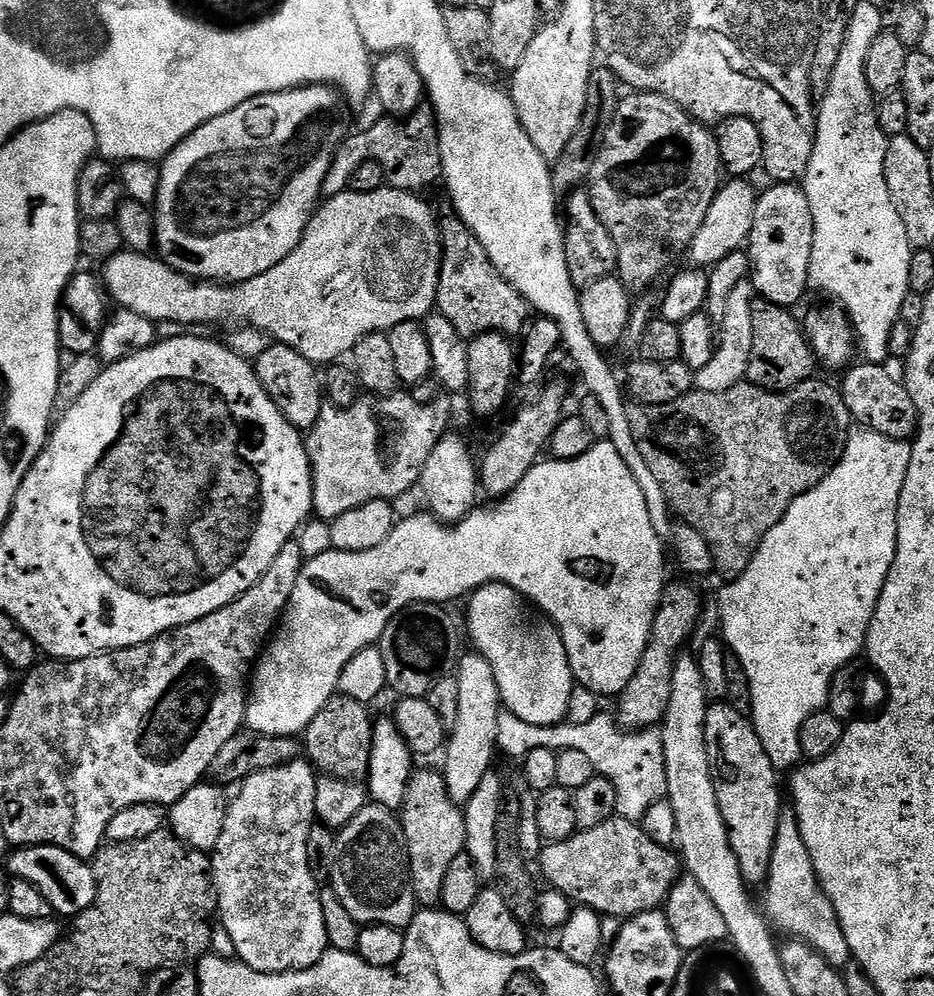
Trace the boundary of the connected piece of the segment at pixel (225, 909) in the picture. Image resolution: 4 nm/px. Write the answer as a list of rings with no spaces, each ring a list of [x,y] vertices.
[[[307,759],[292,760],[289,764],[282,764],[272,770],[262,770],[250,778],[244,780],[242,795],[228,805],[228,817],[226,826],[222,826],[222,838],[218,838],[216,851],[211,853],[212,883],[216,886],[216,903],[218,905],[218,920],[224,929],[230,934],[230,942],[234,942],[236,951],[235,959],[241,960],[246,966],[250,966],[259,972],[297,972],[306,970],[317,964],[329,951],[326,938],[326,921],[322,918],[322,902],[320,901],[320,888],[310,870],[310,862],[306,858],[306,838],[309,837],[312,825],[317,823],[314,810],[314,786],[318,779],[318,773]]]

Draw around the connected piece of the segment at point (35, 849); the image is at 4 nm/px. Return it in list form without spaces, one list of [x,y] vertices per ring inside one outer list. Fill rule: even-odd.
[[[37,844],[17,847],[7,857],[6,863],[15,879],[30,882],[30,886],[36,887],[43,894],[57,917],[75,918],[94,902],[96,879],[92,873],[91,863],[87,859],[49,844]]]

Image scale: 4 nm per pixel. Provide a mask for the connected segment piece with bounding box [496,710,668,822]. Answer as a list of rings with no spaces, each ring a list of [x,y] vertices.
[[[502,710],[498,714],[498,730],[496,746],[501,753],[523,758],[530,750],[579,750],[587,754],[590,762],[594,762],[594,770],[598,776],[604,776],[618,793],[616,815],[640,822],[643,816],[655,803],[663,801],[668,795],[668,779],[666,778],[666,754],[664,738],[656,730],[625,730],[615,719],[607,714],[590,718],[583,726],[570,723],[554,726],[533,726],[530,722],[522,722],[518,714]]]

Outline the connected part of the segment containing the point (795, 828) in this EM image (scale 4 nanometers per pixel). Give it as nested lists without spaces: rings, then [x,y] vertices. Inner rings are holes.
[[[781,811],[764,890],[763,907],[771,927],[777,933],[785,932],[785,937],[806,942],[818,950],[818,954],[822,954],[822,958],[826,958],[826,962],[830,962],[834,969],[848,967],[852,960],[850,942],[846,942],[846,934],[842,934],[842,922],[838,922],[838,914],[818,882],[814,862],[810,862],[810,850],[806,850],[806,842],[802,842],[802,830],[796,821],[795,811]]]

